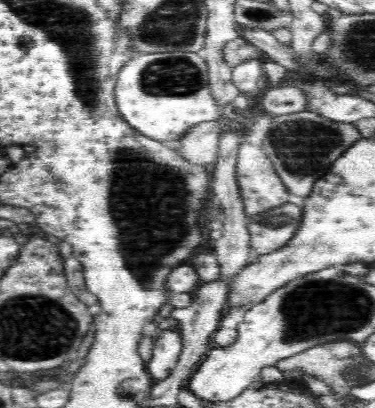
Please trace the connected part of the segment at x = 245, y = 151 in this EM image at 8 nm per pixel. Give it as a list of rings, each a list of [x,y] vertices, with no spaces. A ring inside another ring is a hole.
[[[243,141],[238,148],[236,160],[236,174],[238,177],[238,185],[241,191],[241,198],[247,218],[251,219],[261,215],[265,210],[281,206],[286,202],[295,203],[303,206],[305,199],[301,196],[291,194],[283,181],[279,178],[276,170],[273,168],[272,162],[265,154],[262,147]]]

